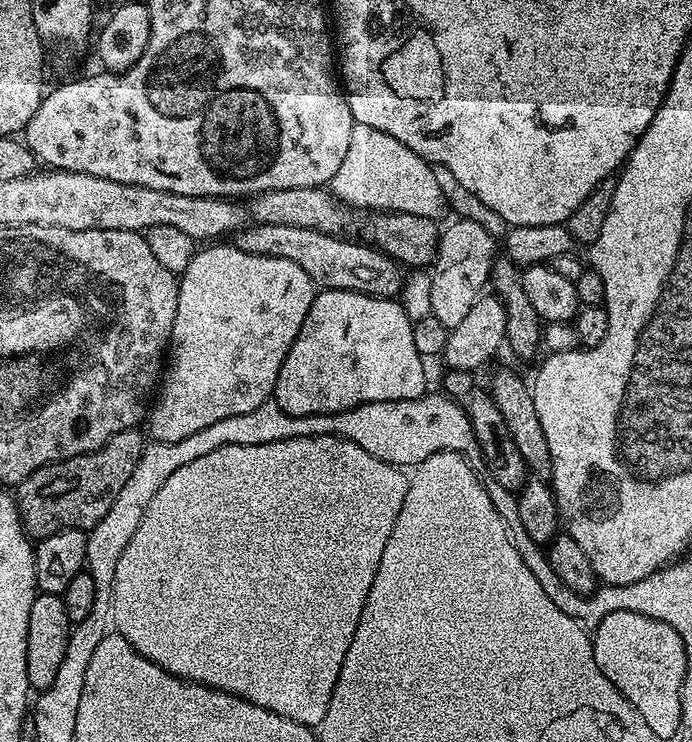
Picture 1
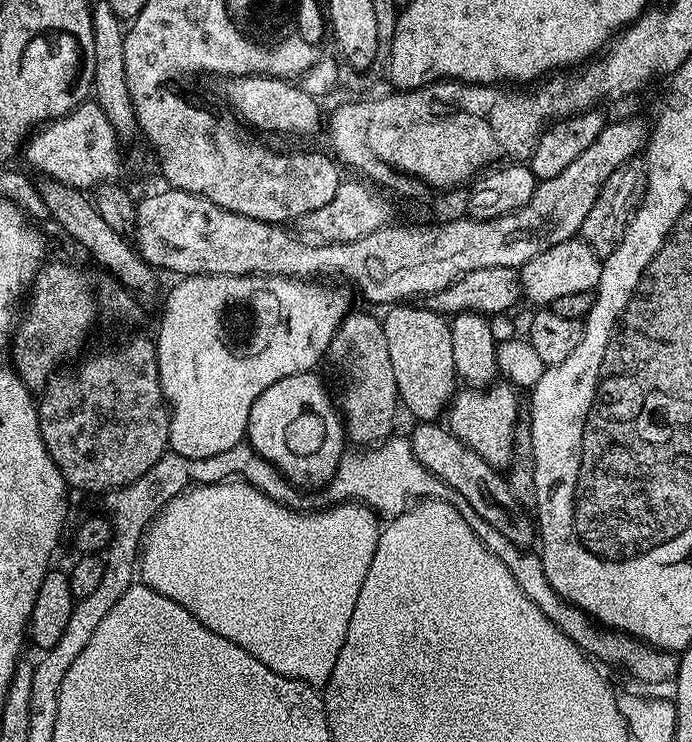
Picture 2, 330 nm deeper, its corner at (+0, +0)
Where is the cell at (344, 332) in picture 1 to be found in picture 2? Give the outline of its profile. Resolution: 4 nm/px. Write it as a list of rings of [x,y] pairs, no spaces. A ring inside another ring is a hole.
[[[315,371],[290,374],[290,378],[274,382],[274,386],[258,394],[258,402],[254,402],[248,419],[247,443],[259,456],[266,458],[266,462],[273,464],[296,490],[325,488],[334,478],[346,451],[346,429],[341,413],[334,403],[333,393],[332,396],[328,393],[323,378],[316,375]]]

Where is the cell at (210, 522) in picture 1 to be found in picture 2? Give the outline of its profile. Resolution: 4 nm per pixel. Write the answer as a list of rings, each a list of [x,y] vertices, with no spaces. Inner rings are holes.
[[[239,478],[223,480],[221,484],[197,484],[175,496],[153,520],[142,545],[138,576],[143,583],[158,590],[158,594],[190,610],[190,614],[214,630],[214,634],[222,634],[222,638],[230,638],[234,646],[242,646],[246,654],[254,654],[254,658],[258,658],[262,666],[270,666],[274,674],[323,686],[328,683],[330,674],[334,674],[338,654],[342,654],[342,642],[346,642],[346,630],[350,630],[350,618],[354,618],[354,606],[358,606],[358,594],[362,594],[362,582],[366,582],[366,570],[370,570],[370,562],[374,562],[374,550],[382,531],[381,521],[376,520],[379,520],[377,513],[364,502],[341,502],[319,510],[297,510],[274,502],[274,498]]]

